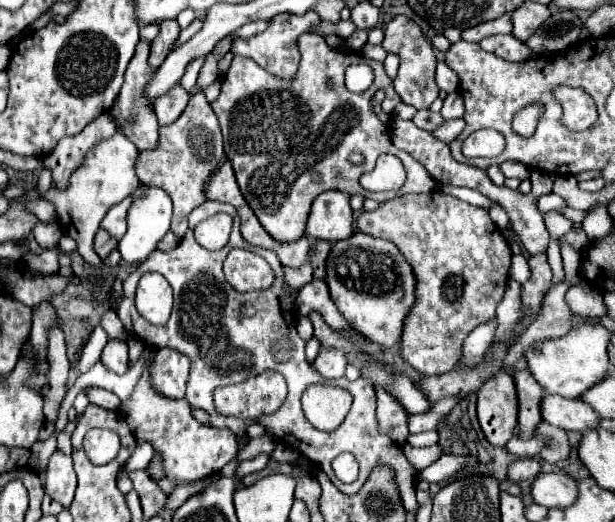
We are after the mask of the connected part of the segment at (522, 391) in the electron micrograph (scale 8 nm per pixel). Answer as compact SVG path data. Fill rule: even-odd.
M529 371L513 373L517 387L517 403L519 403L519 429L521 439L531 439L535 433L535 425L541 421L539 401L545 395L541 385L531 377Z

